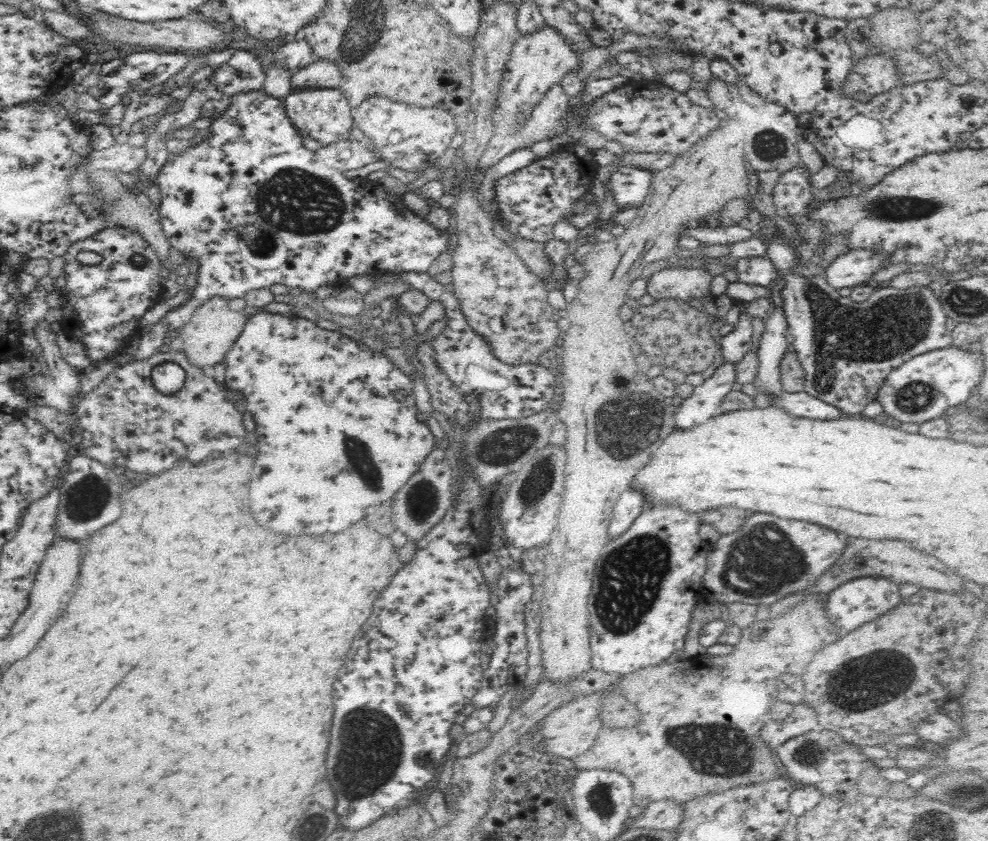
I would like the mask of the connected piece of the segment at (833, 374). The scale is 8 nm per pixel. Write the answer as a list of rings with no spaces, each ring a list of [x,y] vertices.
[[[754,176],[752,182],[752,194],[751,196],[757,202],[759,206],[759,211],[756,214],[756,217],[751,221],[751,225],[757,230],[758,234],[762,237],[764,243],[768,246],[768,258],[770,261],[774,263],[778,272],[778,281],[776,286],[773,288],[773,293],[776,297],[776,301],[783,305],[783,309],[788,320],[788,337],[789,341],[793,343],[794,352],[796,353],[796,357],[798,357],[798,361],[800,361],[800,365],[802,365],[802,370],[805,374],[805,388],[804,390],[813,397],[816,397],[834,407],[838,410],[842,410],[842,412],[846,412],[846,414],[860,414],[862,410],[864,410],[864,406],[866,404],[870,404],[873,400],[876,399],[876,394],[880,387],[884,386],[884,382],[887,376],[890,374],[891,370],[894,370],[897,366],[900,366],[903,362],[906,362],[908,359],[917,357],[919,354],[924,354],[928,351],[943,349],[950,347],[950,344],[955,344],[957,340],[950,340],[949,331],[946,334],[946,330],[944,330],[944,326],[947,322],[948,316],[946,316],[946,312],[943,309],[940,295],[937,296],[934,294],[934,291],[926,286],[918,286],[914,285],[910,288],[896,288],[890,287],[887,284],[879,285],[875,287],[874,292],[870,295],[870,297],[863,302],[852,301],[850,296],[844,296],[839,292],[839,289],[832,288],[830,284],[827,283],[825,277],[822,275],[814,275],[813,277],[808,277],[805,275],[805,272],[808,271],[808,267],[810,263],[805,263],[802,260],[802,253],[798,248],[797,244],[791,244],[791,242],[787,239],[787,235],[783,235],[783,223],[776,217],[776,215],[771,210],[771,207],[767,203],[769,188],[768,182],[769,179],[763,178],[761,176]]]

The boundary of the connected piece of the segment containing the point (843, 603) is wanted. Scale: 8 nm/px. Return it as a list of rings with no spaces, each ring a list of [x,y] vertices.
[[[856,578],[830,592],[830,598],[826,600],[825,614],[828,614],[830,622],[834,622],[836,626],[842,626],[844,630],[854,630],[896,608],[900,600],[902,596],[894,582],[888,582],[886,578]]]

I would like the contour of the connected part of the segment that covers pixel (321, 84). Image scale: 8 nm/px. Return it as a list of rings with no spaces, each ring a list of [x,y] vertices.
[[[318,61],[310,63],[302,70],[292,73],[290,80],[290,92],[300,89],[336,89],[342,82],[340,70],[330,61]]]

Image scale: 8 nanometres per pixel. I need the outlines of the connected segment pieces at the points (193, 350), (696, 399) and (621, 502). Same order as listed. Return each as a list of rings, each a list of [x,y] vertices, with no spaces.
[[[214,297],[199,306],[192,318],[179,332],[176,345],[186,353],[190,365],[211,372],[217,364],[224,363],[227,352],[232,348],[236,339],[240,338],[244,326],[249,319],[249,312],[233,311],[228,307],[228,299]]]
[[[721,362],[708,377],[695,380],[693,393],[676,410],[676,426],[692,428],[720,414],[720,404],[732,391],[736,376],[736,366]]]
[[[628,490],[618,497],[618,502],[614,506],[614,514],[612,514],[612,522],[610,522],[610,536],[616,538],[618,534],[626,532],[632,522],[638,518],[638,514],[642,512],[646,504],[646,496],[642,490]]]

